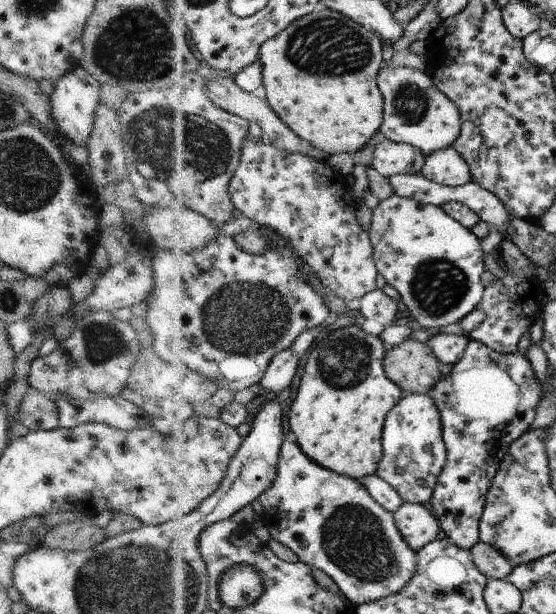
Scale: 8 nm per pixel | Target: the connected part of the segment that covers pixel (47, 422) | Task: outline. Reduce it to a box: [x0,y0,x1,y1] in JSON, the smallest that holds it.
[18,387,59,431]

